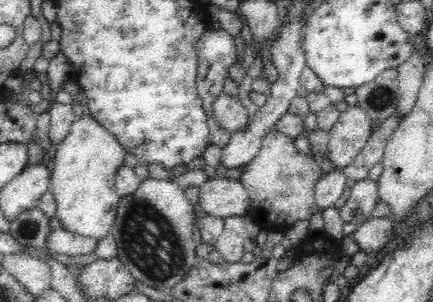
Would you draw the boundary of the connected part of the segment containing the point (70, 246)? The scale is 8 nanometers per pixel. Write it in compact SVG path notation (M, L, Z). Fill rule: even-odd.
M59 229L50 232L43 249L47 248L50 252L67 254L68 256L82 256L93 253L98 246L98 241L94 237L85 237L78 233Z

